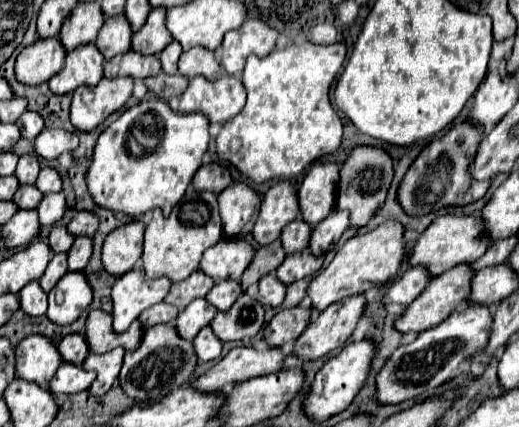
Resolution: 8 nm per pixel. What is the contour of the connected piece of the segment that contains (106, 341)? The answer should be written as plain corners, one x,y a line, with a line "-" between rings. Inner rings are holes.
91,309
85,325
85,337
93,353
105,353
115,347
125,347
129,351
139,347
143,337
143,327
139,319
135,319
135,323
131,323
127,331
115,333
111,327
111,313
103,309

